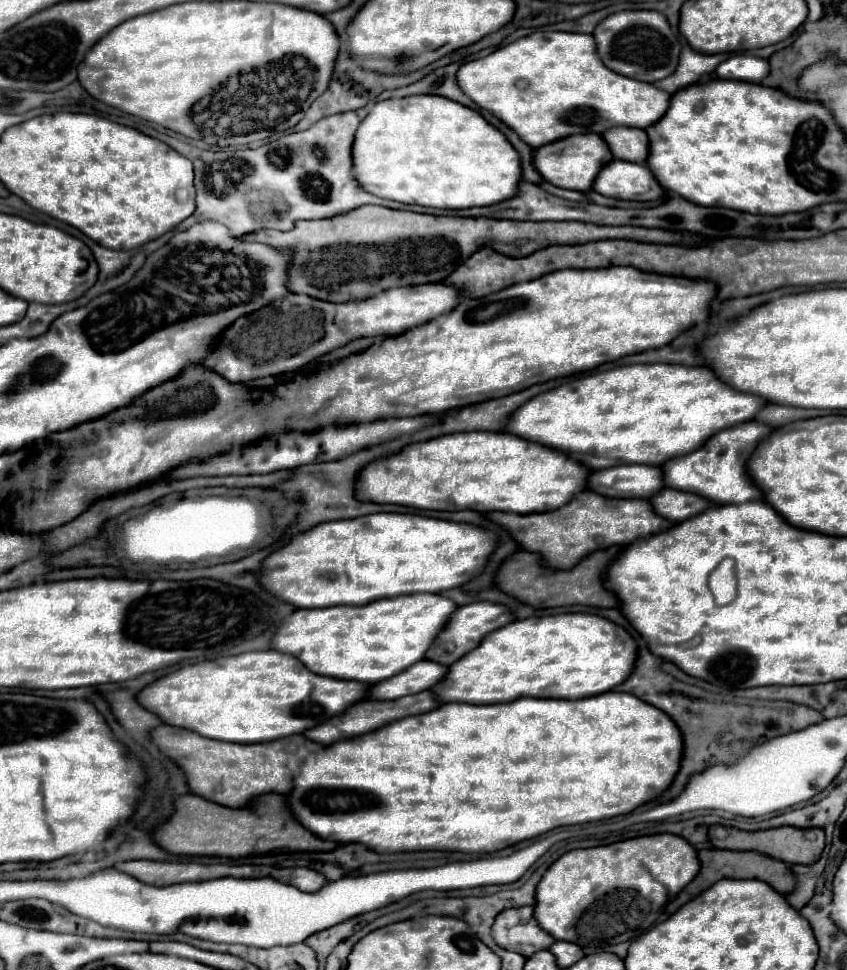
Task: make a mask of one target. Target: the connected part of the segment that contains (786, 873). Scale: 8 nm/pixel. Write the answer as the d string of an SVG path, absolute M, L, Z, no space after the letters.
M703 849L699 851L699 861L701 861L701 871L699 875L665 907L671 909L671 915L685 903L691 901L693 897L697 897L701 891L709 889L713 883L717 883L719 879L761 879L769 885L773 885L781 895L787 895L789 891L793 891L795 887L795 879L791 873L791 865L783 863L779 859L755 853L755 851L721 851L721 849Z

